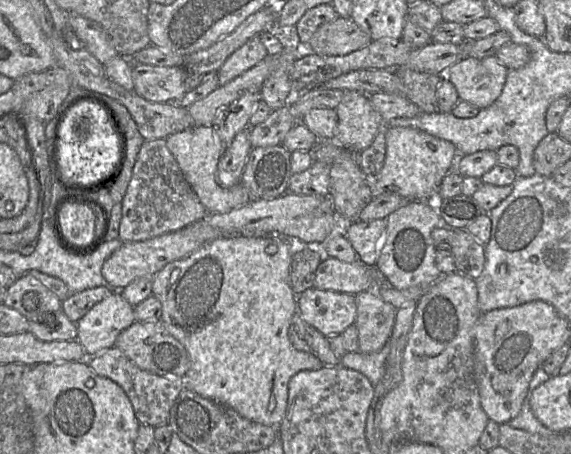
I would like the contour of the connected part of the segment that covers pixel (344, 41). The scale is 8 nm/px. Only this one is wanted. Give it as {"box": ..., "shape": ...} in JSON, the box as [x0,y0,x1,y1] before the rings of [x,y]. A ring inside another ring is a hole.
{"box":[307,16,371,56],"shape":[[[337,16],[316,30],[307,50],[319,55],[342,56],[363,48],[371,41],[351,18]]]}

